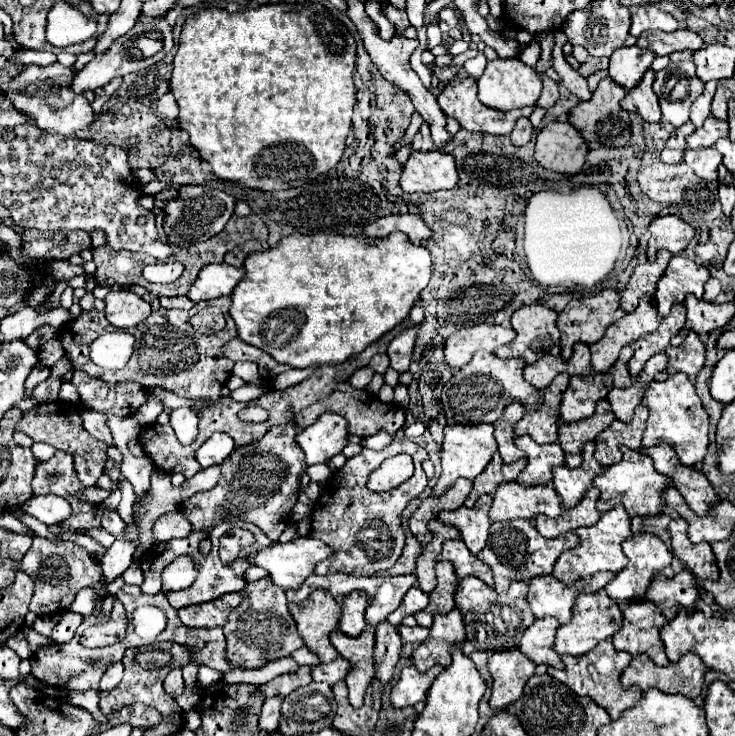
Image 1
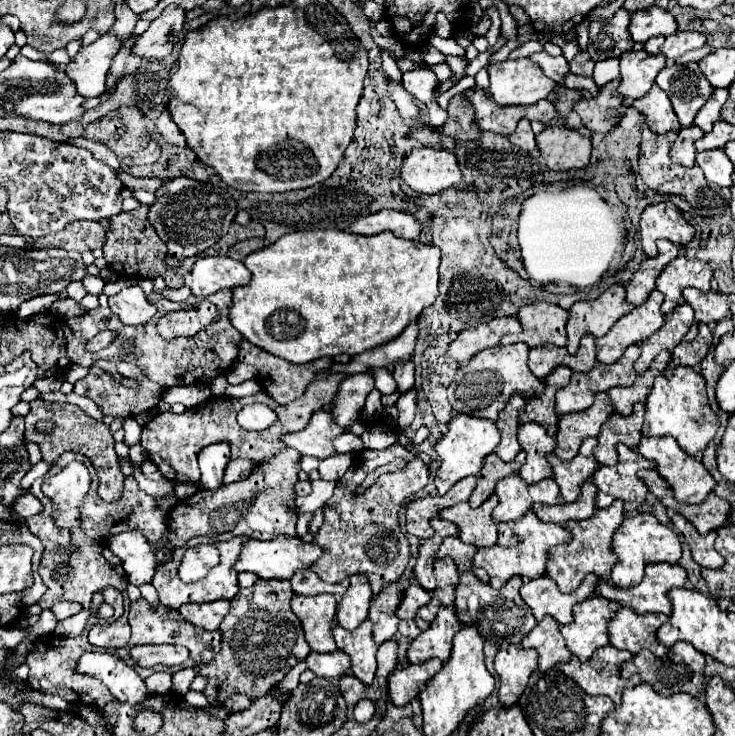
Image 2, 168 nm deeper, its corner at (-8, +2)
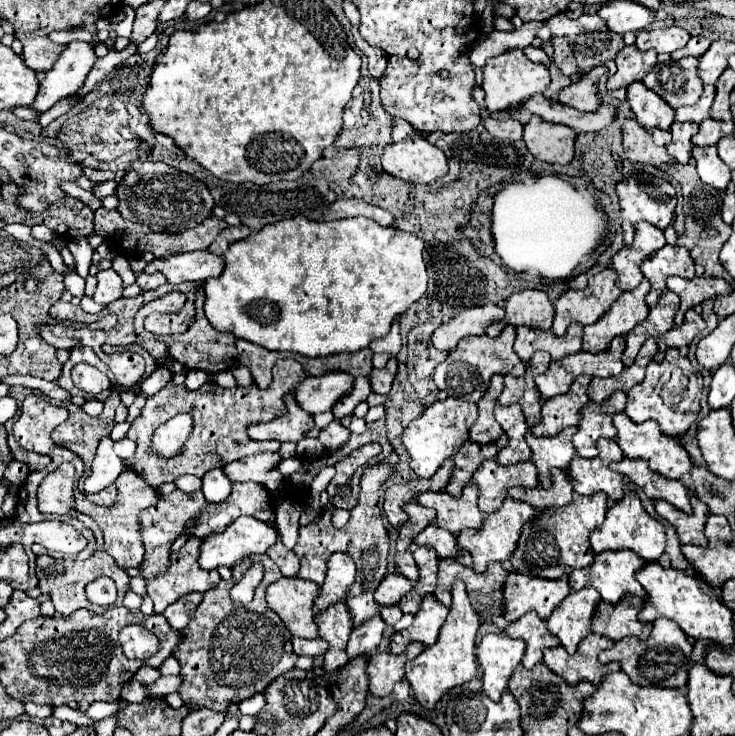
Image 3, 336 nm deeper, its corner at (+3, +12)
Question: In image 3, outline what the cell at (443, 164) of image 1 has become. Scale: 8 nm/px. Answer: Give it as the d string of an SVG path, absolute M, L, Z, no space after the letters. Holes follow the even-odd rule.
M415 136L415 138L405 138L401 142L393 142L385 148L383 152L383 170L395 178L401 178L405 182L433 182L447 174L447 158L441 148L429 144L425 138Z

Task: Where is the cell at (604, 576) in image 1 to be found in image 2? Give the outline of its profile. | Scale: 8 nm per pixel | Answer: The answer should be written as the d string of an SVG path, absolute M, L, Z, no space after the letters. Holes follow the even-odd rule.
M588 574L572 594L562 594L556 582L552 582L552 578L540 576L524 584L520 588L520 596L530 606L536 620L542 620L548 614L558 624L568 624L572 622L572 606L576 602L582 602L590 594L594 594L596 582L598 582L598 576Z

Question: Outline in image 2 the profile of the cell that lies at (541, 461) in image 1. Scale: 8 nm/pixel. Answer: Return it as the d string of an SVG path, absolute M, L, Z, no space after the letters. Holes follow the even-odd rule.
M528 422L518 426L518 442L526 452L526 462L518 470L518 476L528 484L552 476L552 466L546 460L546 454L554 454L556 440L548 436L540 424Z

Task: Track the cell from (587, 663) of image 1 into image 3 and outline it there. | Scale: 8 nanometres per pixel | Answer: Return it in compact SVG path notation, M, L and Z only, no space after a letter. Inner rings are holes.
M589 634L585 640L581 640L575 654L567 654L565 648L555 646L543 652L543 662L561 678L565 678L569 684L579 684L583 680L599 686L603 684L603 678L609 674L607 666L599 664L597 656L613 648L613 640L597 634Z

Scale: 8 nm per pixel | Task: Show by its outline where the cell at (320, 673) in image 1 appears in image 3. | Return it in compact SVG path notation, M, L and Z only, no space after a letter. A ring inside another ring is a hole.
M293 638L293 650L297 652L297 656L311 656L311 658L323 658L325 652L329 650L329 642L323 638L313 638L313 640L305 640L305 638Z

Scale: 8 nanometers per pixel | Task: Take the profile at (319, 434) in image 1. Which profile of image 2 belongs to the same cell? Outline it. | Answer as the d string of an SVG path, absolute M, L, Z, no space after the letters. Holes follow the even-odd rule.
M316 410L304 430L284 434L280 440L286 446L298 450L302 456L314 456L318 460L324 460L334 454L332 440L342 432L344 428L338 426L326 410Z

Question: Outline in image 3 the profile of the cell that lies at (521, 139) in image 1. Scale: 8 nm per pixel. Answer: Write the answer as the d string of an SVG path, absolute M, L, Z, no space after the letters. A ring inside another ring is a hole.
M487 116L483 120L485 128L489 130L489 134L493 138L501 138L501 140L521 140L521 134L523 134L523 124L519 120L513 120L513 118L507 118L507 120L495 120L491 116Z

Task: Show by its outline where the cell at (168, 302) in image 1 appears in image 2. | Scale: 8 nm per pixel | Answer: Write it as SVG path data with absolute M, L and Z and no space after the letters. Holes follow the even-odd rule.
M180 286L180 288L164 288L162 290L162 296L172 300L172 302L184 302L188 296L192 296L192 292L186 288L186 286Z

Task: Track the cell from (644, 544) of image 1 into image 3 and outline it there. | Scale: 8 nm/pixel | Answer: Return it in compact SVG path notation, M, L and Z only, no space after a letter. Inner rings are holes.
M627 492L623 496L623 500L619 500L615 506L609 508L605 522L593 532L593 536L589 540L591 540L591 548L593 548L595 554L601 554L605 550L625 550L625 548L629 548L629 550L637 552L643 560L655 562L665 552L667 536L665 536L663 524L657 522L655 518L651 518L645 512L639 496L635 492Z

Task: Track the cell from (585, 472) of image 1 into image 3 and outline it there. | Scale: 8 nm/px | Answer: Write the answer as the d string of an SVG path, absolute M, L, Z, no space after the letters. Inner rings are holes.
M569 426L553 438L535 438L527 434L525 440L533 450L533 460L539 472L539 482L543 488L549 488L551 482L551 468L567 468L573 456L577 454L575 446L571 444L571 436L577 432L577 426Z

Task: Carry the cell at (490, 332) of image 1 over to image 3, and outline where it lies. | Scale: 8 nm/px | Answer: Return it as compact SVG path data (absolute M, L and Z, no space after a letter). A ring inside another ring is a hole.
M497 304L469 308L469 310L461 312L459 316L451 318L447 324L441 324L433 332L433 338L431 338L433 346L437 350L451 352L461 338L473 336L473 334L483 334L489 324L499 322L499 320L505 320L505 310Z

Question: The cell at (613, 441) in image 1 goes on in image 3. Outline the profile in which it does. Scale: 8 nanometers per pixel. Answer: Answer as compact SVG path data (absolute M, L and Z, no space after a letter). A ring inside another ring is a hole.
M615 392L609 400L595 404L589 402L583 408L583 420L579 422L579 432L573 436L573 446L577 448L577 454L583 458L593 458L597 456L597 446L595 442L605 436L605 438L615 438L617 428L613 426L613 416L621 414L627 404L627 394L625 392Z

